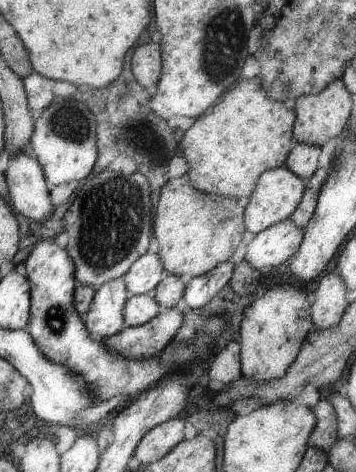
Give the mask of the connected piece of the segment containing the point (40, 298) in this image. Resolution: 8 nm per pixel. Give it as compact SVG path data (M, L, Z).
M54 238L43 239L33 245L28 257L23 262L26 266L26 277L29 278L32 292L32 309L28 323L29 328L26 331L32 336L33 342L42 350L46 358L67 365L73 372L80 374L89 383L89 386L95 391L97 403L110 399L115 395L126 396L128 393L133 400L143 391L159 384L166 374L172 372L192 373L194 369L198 369L199 372L208 365L206 359L212 352L211 349L216 343L216 338L222 333L218 319L210 319L208 325L200 333L196 333L190 342L185 342L181 346L179 344L172 346L173 351L170 354L165 351L165 347L174 339L178 329L182 327L182 315L176 311L176 307L169 308L170 310L166 314L158 314L148 323L141 326L128 326L112 337L97 341L89 335L75 305L74 290L78 284L75 281L77 267L67 249L60 248L54 242Z

